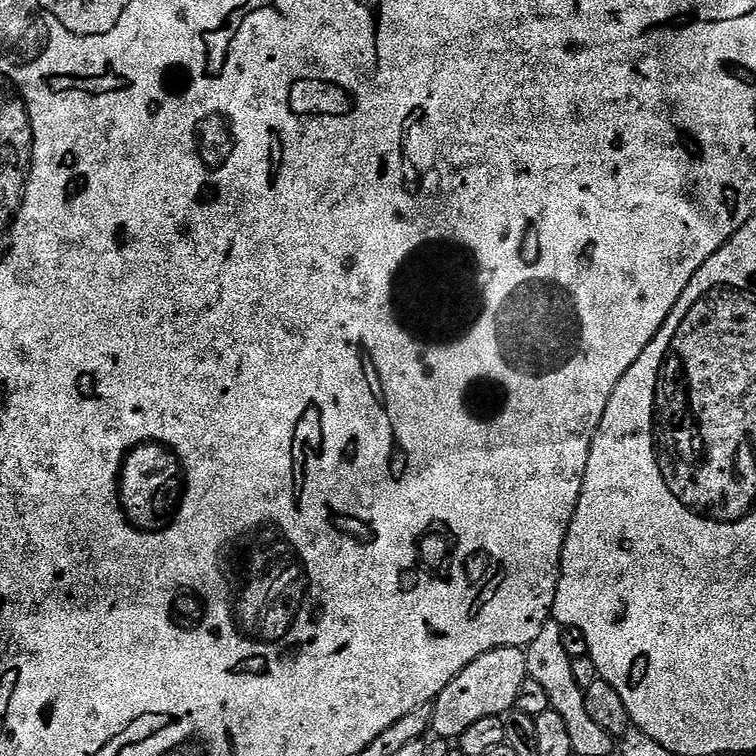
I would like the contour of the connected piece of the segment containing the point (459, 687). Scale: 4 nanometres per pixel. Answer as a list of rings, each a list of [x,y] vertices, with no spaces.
[[[495,648],[478,657],[466,670],[462,670],[438,694],[432,709],[431,731],[445,742],[459,741],[460,736],[471,724],[482,718],[503,716],[505,712],[515,709],[518,690],[522,682],[530,679],[528,675],[528,658],[524,648]]]

